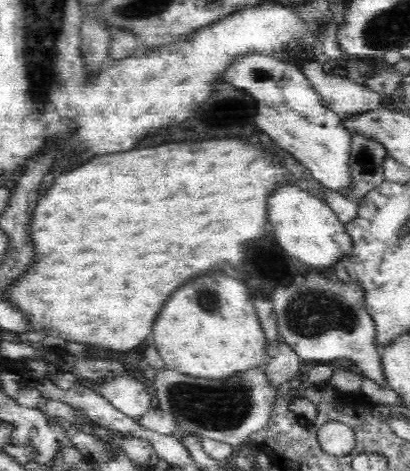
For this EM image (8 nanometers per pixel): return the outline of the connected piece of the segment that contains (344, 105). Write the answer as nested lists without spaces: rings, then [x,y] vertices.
[[[311,61],[305,65],[303,73],[321,95],[325,107],[334,111],[340,118],[349,119],[353,115],[387,106],[382,103],[379,93],[372,91],[366,84],[351,81],[339,67],[335,67],[335,75],[327,75],[321,63]]]

